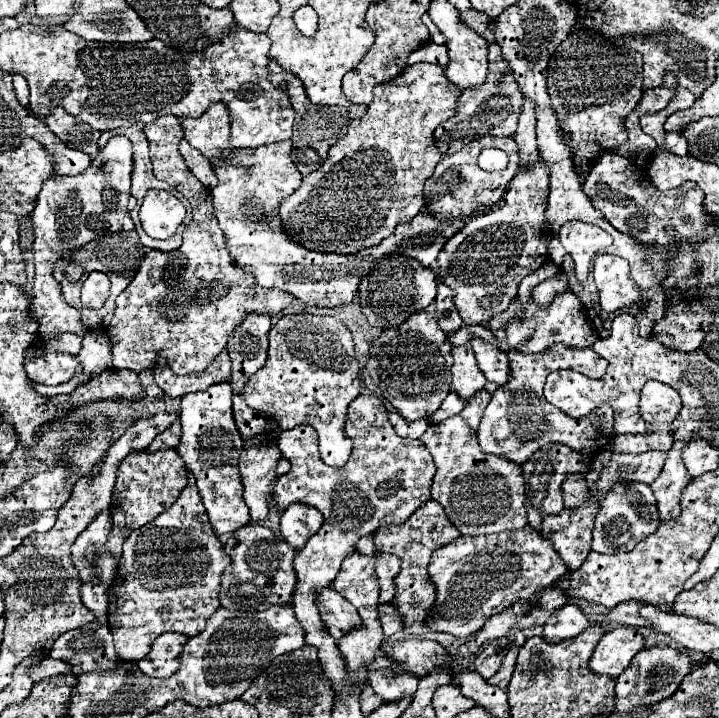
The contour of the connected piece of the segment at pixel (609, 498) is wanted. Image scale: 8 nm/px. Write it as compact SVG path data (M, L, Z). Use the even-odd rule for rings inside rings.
M615 483L601 501L593 527L593 551L599 553L623 553L631 551L645 535L651 535L659 527L659 515L651 487L645 483Z

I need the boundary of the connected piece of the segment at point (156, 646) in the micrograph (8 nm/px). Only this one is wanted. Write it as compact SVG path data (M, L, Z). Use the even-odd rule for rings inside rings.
M163 633L159 639L153 641L147 657L137 663L139 669L149 677L159 677L159 679L173 675L179 667L179 653L185 643L187 635Z

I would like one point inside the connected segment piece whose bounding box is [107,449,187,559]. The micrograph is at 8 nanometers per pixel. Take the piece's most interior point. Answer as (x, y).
(147, 483)

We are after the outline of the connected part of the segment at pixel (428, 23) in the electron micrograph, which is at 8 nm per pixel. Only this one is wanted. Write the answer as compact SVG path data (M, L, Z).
M427 13L423 14L421 20L423 21L423 24L428 28L430 33L430 41L438 45L445 44L445 37L441 32L439 32L438 27L430 20L430 17Z

